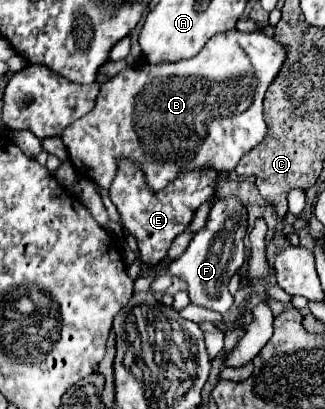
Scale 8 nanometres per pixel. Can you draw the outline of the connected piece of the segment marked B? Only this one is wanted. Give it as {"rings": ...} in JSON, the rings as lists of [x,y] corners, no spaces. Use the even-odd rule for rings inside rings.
{"rings":[[[231,30],[219,36],[213,36],[203,50],[179,62],[163,62],[155,66],[137,66],[127,68],[101,84],[101,92],[95,100],[91,112],[83,118],[71,122],[61,138],[67,146],[71,164],[85,172],[85,176],[95,182],[97,186],[109,190],[115,174],[119,170],[119,160],[127,156],[127,160],[135,160],[139,170],[145,176],[145,184],[151,192],[165,190],[171,180],[179,174],[193,172],[193,170],[215,170],[215,172],[229,172],[247,154],[255,148],[265,136],[265,120],[263,120],[263,94],[279,72],[283,64],[285,50],[275,40],[269,38],[265,32],[239,32]],[[155,80],[165,80],[161,88],[155,86]]]}

